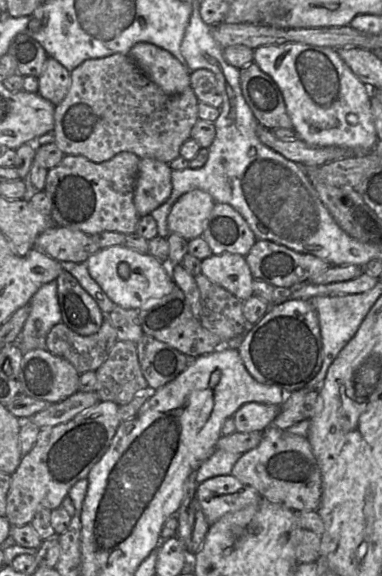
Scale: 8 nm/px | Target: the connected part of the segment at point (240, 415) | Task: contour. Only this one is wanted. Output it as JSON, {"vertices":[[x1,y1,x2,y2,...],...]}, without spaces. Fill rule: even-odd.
{"vertices":[[251,402,243,405,234,414,236,430,240,433,264,432,273,424,281,411,281,405]]}

